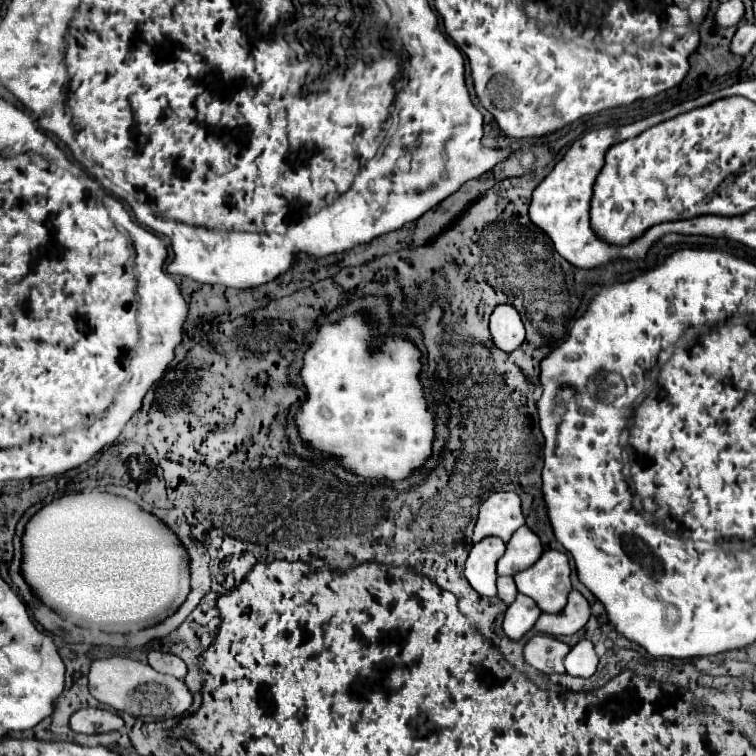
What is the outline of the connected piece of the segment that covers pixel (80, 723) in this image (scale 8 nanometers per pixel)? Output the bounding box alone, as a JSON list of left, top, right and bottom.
[70,709,124,733]

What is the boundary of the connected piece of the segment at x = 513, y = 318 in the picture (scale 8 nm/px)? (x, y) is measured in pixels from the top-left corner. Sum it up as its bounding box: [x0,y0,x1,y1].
[490,305,524,353]

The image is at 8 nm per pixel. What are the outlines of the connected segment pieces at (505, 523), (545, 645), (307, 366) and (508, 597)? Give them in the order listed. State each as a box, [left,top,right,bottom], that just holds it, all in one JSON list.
[[472,491,524,543],[524,635,570,673],[298,313,434,481],[498,577,518,605]]

